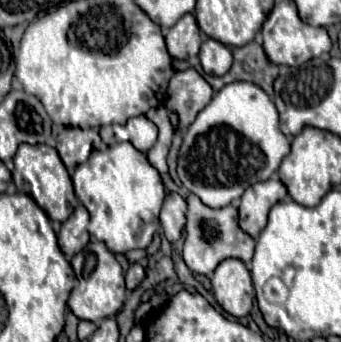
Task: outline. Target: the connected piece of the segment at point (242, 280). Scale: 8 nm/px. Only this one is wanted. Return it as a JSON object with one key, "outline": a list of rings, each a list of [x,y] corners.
{"outline":[[[235,258],[223,260],[213,272],[211,284],[217,302],[227,314],[235,318],[249,314],[255,300],[255,290],[251,284],[251,274],[243,262]]]}

